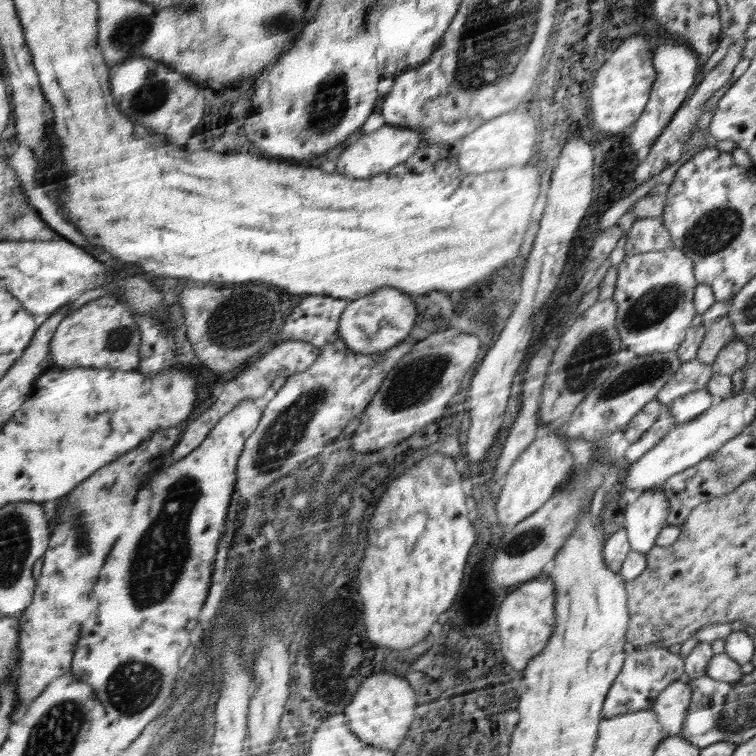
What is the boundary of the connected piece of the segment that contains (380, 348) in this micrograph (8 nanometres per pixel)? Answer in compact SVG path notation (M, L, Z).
M384 288L360 300L349 301L340 315L337 333L358 354L384 353L404 342L414 326L416 316L416 308L406 294L394 288Z

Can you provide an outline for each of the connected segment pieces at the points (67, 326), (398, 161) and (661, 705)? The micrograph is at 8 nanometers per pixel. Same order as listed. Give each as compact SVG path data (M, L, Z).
M108 294L68 312L57 324L49 353L51 359L64 370L87 367L132 371L139 367L140 346L142 334L132 312L126 314L126 304L120 304L120 300Z
M385 124L376 131L360 134L356 140L350 141L338 158L336 170L340 174L354 179L370 178L387 173L396 165L402 165L403 162L406 162L422 145L422 140L421 132L416 129Z
M686 680L673 682L659 694L653 709L664 736L679 735L689 709L692 689Z

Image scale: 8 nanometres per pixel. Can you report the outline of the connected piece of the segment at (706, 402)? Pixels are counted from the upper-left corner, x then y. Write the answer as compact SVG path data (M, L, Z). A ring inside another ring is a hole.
M705 388L696 390L694 393L679 397L668 405L668 410L675 419L676 425L691 422L704 413L714 405L711 392Z

